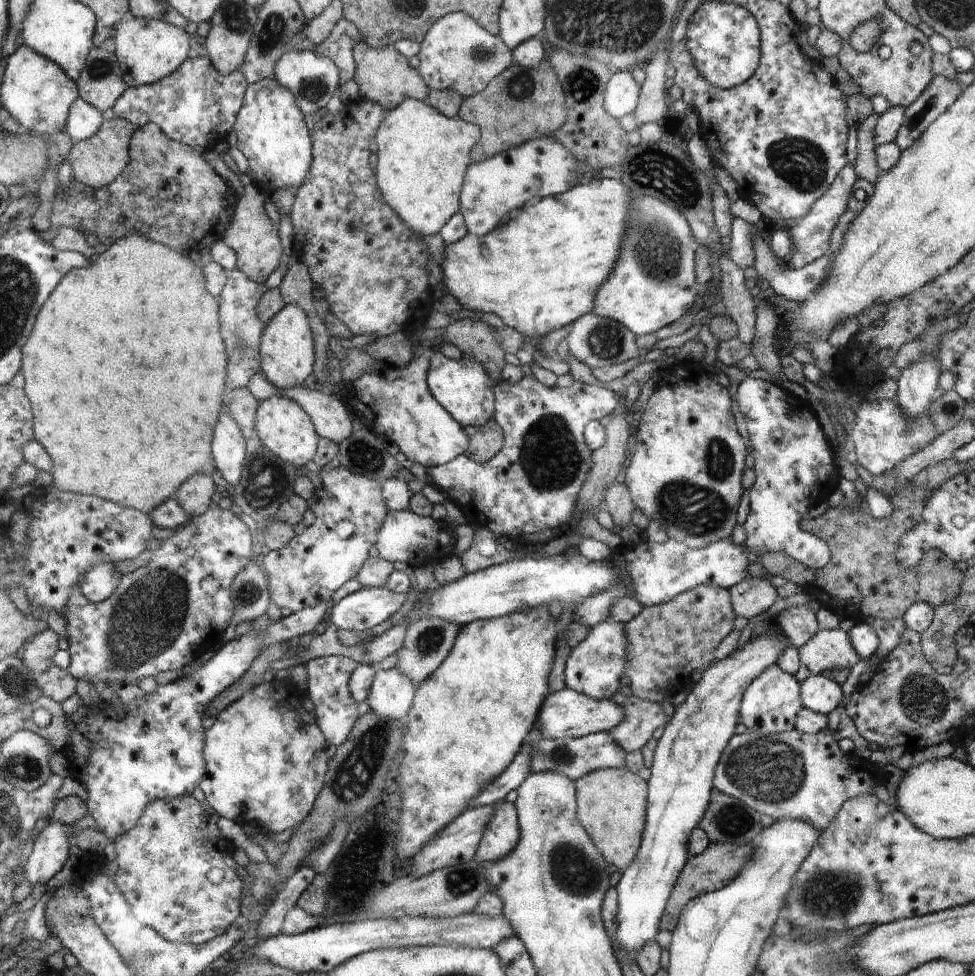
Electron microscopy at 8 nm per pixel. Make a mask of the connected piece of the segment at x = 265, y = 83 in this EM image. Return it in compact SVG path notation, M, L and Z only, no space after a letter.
M267 77L247 86L235 131L238 137L236 147L248 161L248 178L260 190L297 190L305 182L311 171L312 138L291 90L283 88L275 77Z

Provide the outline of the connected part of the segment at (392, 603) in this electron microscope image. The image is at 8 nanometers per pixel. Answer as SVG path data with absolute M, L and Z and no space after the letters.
M363 587L342 598L329 611L330 620L337 629L370 631L403 606L407 594L396 594L383 587Z

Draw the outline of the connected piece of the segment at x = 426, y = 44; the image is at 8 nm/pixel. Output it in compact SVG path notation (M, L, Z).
M452 12L440 19L427 32L421 46L418 69L426 84L435 90L451 89L463 100L485 91L496 76L513 64L512 50L506 42L462 12Z

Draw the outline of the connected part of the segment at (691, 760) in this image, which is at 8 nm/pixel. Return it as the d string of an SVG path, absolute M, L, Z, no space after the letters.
M768 630L760 636L753 636L742 647L723 660L716 661L702 674L702 679L691 688L688 698L683 704L676 707L672 718L668 721L662 738L658 740L652 776L648 780L648 821L646 831L643 833L642 846L631 867L622 871L622 878L616 886L618 896L618 912L616 912L616 950L635 958L636 952L642 951L654 936L658 934L658 920L662 912L666 912L667 903L671 893L678 883L679 876L690 860L688 853L688 840L694 830L699 827L703 817L711 804L711 796L715 780L715 770L727 749L727 745L734 738L736 727L741 722L741 703L747 688L767 670L776 665L783 656L784 651L792 646L791 641L778 630Z

